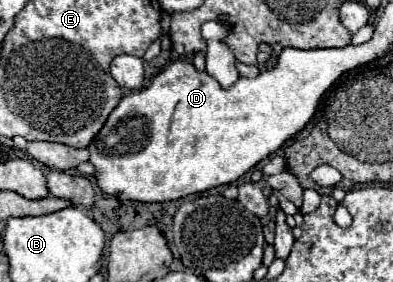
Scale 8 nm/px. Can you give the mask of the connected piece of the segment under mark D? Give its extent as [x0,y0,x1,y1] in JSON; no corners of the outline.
[88,44,356,202]

